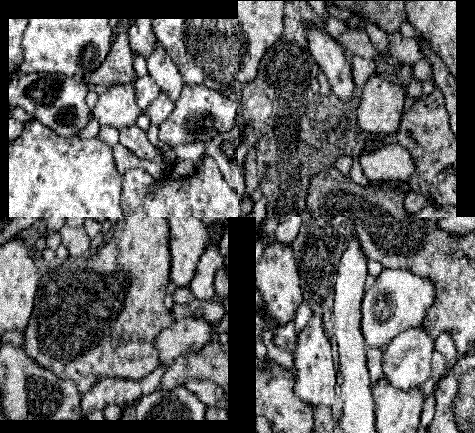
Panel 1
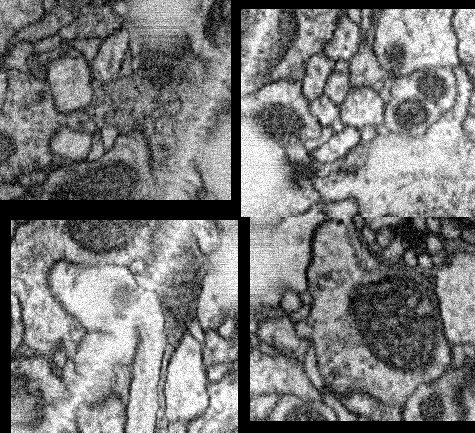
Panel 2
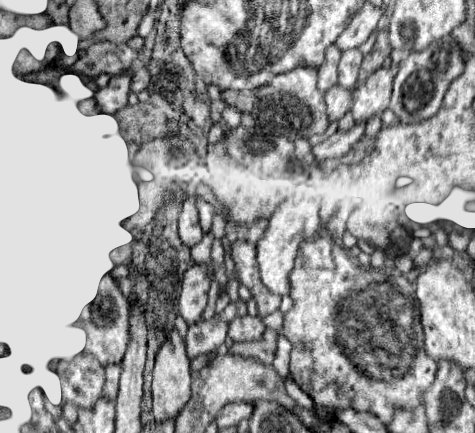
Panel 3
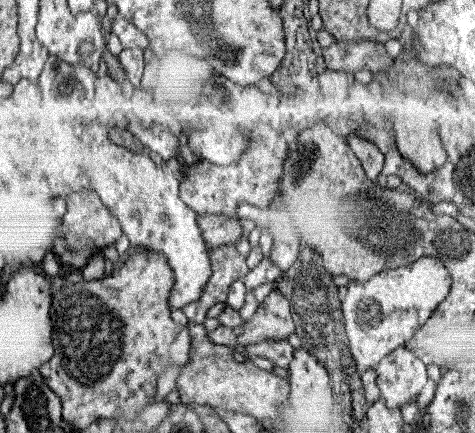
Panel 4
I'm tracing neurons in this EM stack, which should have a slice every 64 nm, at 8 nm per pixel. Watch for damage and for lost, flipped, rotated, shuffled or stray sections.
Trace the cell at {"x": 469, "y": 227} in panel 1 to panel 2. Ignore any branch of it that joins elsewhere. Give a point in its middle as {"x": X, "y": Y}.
{"x": 5, "y": 193}

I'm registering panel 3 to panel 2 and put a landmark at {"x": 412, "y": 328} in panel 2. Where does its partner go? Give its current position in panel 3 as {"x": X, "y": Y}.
{"x": 391, "y": 332}

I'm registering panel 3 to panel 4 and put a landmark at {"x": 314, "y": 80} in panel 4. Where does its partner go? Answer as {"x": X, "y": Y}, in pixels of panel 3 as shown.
{"x": 159, "y": 79}

